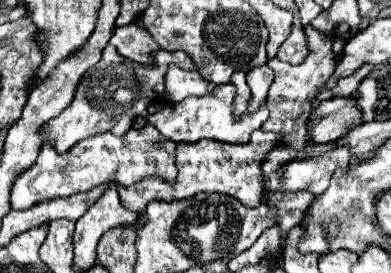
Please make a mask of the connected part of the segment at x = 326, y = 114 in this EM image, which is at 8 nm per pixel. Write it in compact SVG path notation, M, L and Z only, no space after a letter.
M336 96L332 100L320 102L320 106L312 110L310 126L314 126L314 130L308 132L308 142L336 142L358 124L362 124L362 112L356 106L354 98Z

